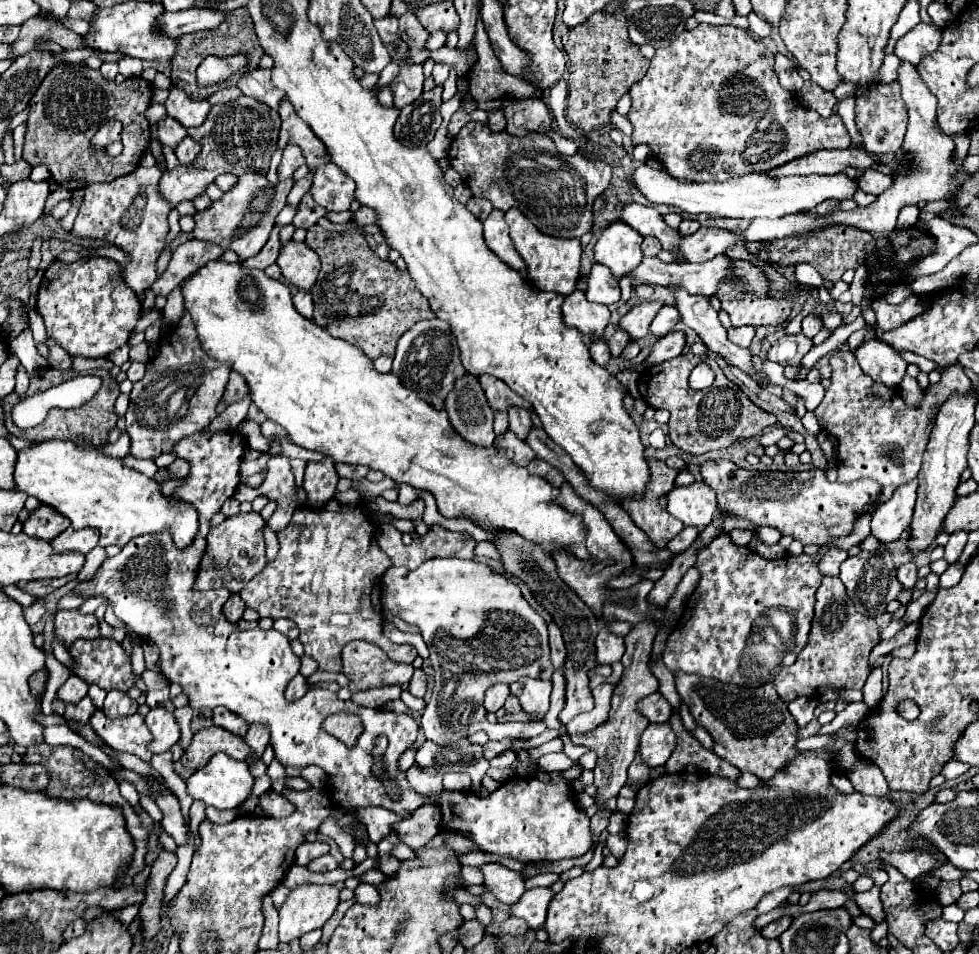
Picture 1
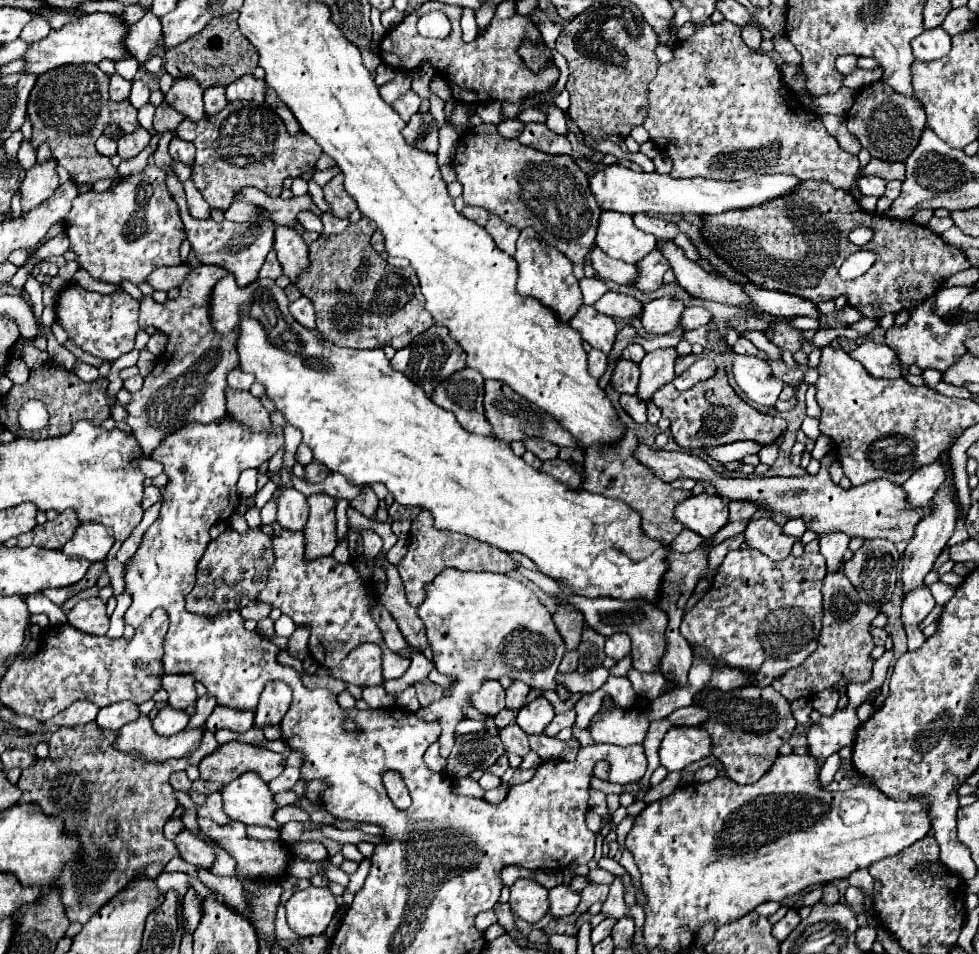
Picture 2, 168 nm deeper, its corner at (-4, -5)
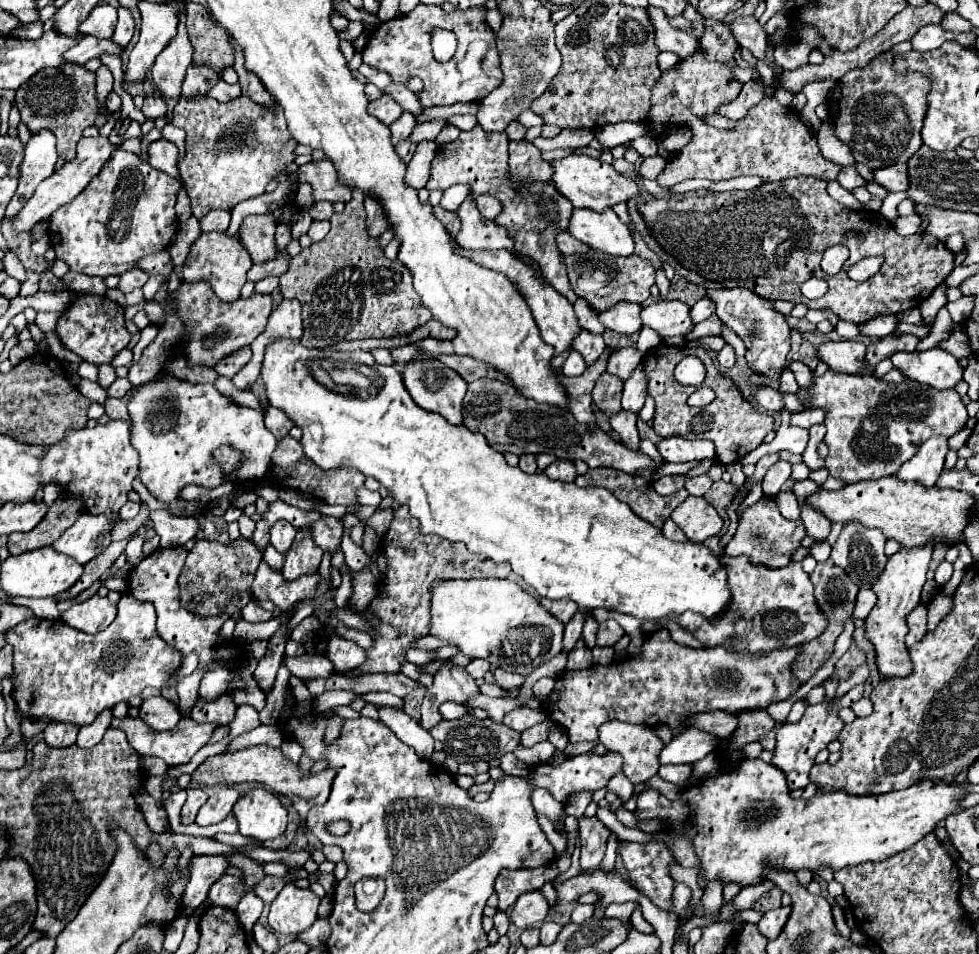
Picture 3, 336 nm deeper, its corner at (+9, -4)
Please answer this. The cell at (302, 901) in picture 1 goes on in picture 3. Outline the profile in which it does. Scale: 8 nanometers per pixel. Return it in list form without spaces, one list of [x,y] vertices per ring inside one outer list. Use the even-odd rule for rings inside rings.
[[[287,884],[271,902],[269,926],[277,934],[301,934],[317,920],[321,898],[311,890]]]

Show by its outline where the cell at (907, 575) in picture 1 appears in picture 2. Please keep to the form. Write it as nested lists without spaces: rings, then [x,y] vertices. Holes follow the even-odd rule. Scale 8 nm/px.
[[[926,585],[916,587],[916,591],[908,591],[902,599],[902,623],[906,627],[908,651],[916,651],[926,637],[918,629],[918,623],[934,609],[934,597]]]

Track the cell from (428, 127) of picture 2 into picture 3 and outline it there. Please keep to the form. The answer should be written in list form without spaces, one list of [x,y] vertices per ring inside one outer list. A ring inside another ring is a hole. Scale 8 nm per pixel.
[[[403,140],[403,142],[399,142],[395,146],[395,152],[399,154],[399,158],[403,158],[403,162],[409,162],[413,158],[413,154],[415,154],[415,144],[409,142],[409,140]]]

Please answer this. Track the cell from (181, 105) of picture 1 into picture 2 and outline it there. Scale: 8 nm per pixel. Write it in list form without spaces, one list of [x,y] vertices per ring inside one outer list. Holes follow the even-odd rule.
[[[192,77],[176,79],[174,85],[170,87],[170,91],[166,93],[166,101],[168,101],[168,105],[176,107],[176,111],[180,111],[190,121],[198,121],[206,115],[202,93],[204,91]]]

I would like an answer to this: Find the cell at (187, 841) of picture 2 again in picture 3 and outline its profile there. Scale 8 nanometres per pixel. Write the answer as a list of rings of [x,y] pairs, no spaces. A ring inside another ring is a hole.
[[[193,856],[191,880],[183,894],[183,912],[195,910],[205,898],[213,882],[217,882],[229,868],[227,858],[223,856]]]

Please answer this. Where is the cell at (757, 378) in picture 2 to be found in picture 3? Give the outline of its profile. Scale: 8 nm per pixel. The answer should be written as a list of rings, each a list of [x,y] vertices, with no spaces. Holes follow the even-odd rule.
[[[761,386],[761,388],[757,388],[753,394],[755,394],[757,402],[759,402],[765,410],[769,410],[769,412],[781,412],[781,410],[785,410],[781,392],[777,392],[777,390],[773,390],[773,388]]]

